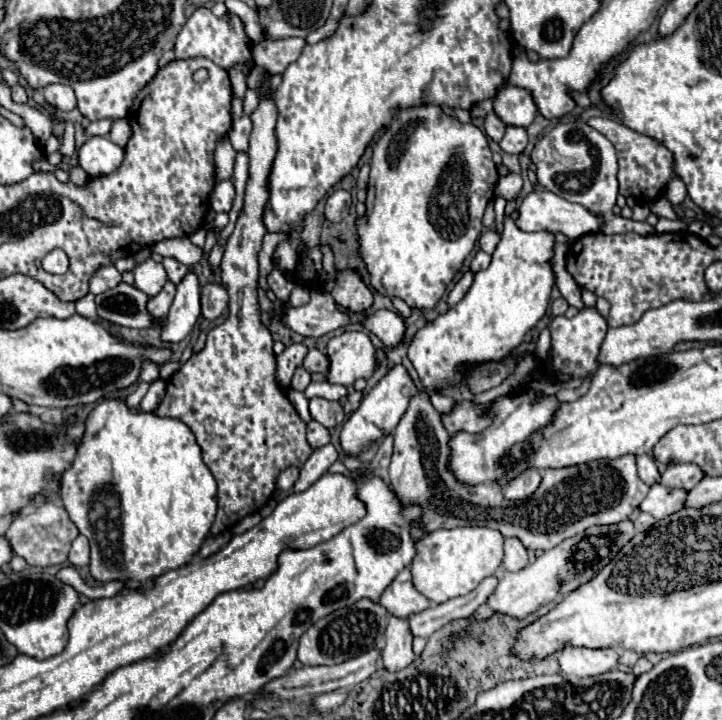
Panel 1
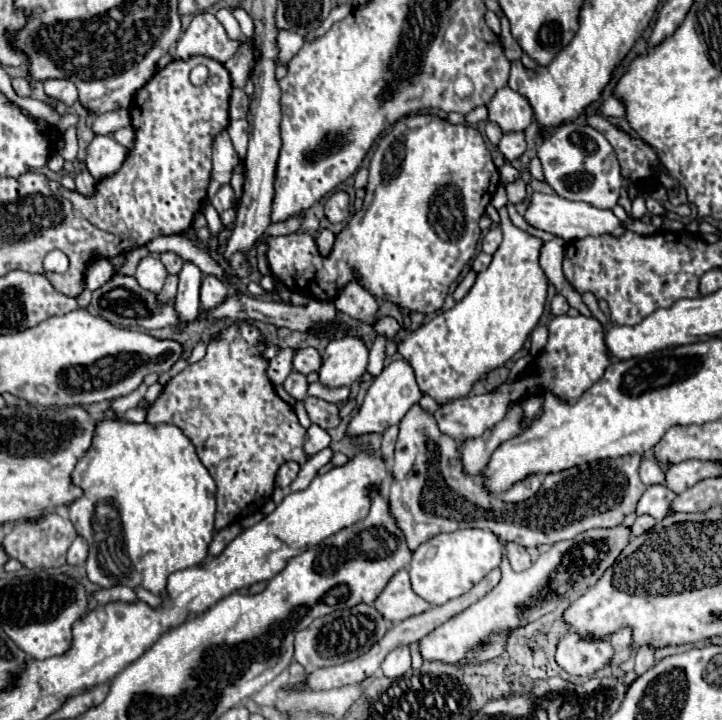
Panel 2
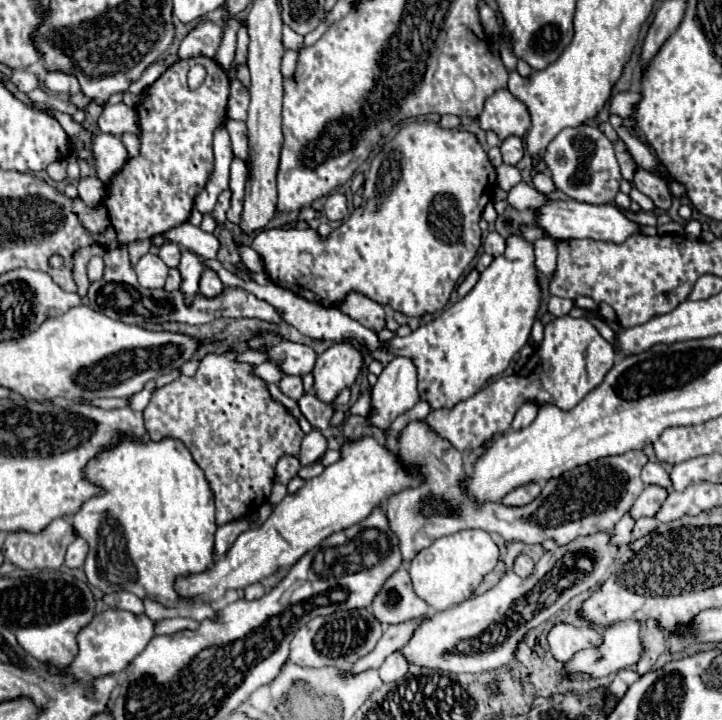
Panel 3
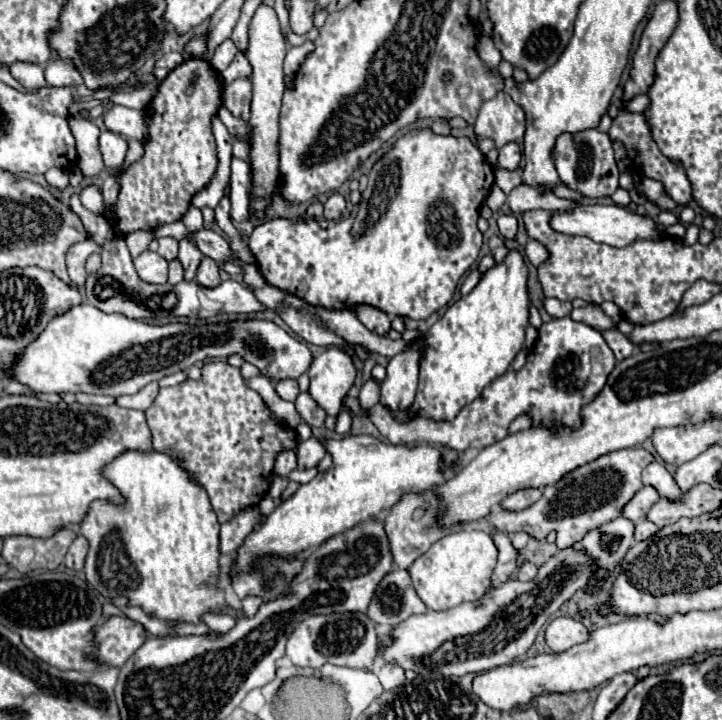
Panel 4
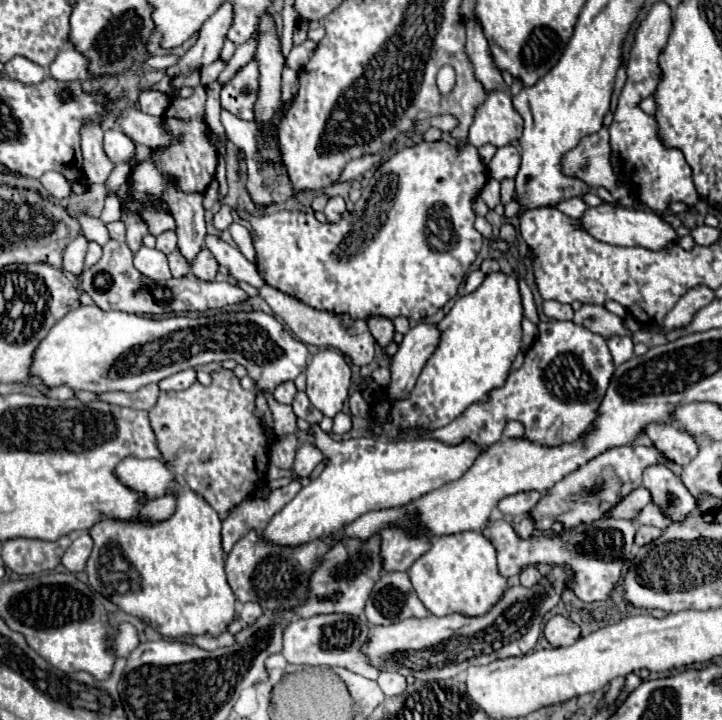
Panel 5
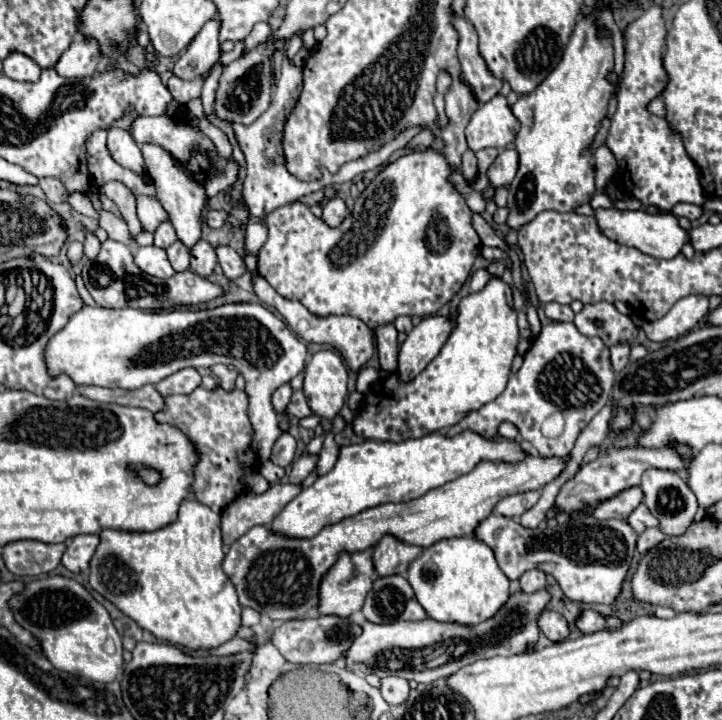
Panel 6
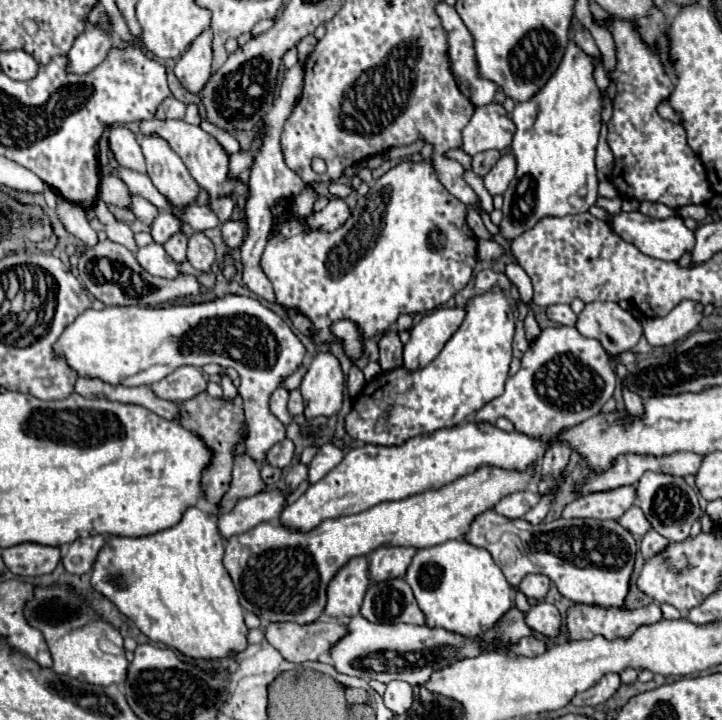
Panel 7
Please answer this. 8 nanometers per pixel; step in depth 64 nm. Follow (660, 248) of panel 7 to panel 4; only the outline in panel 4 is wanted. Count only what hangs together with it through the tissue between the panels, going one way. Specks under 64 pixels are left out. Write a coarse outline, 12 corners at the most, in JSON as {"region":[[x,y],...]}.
{"region":[[616,204],[552,212],[550,228],[628,246],[662,236],[652,218]]}

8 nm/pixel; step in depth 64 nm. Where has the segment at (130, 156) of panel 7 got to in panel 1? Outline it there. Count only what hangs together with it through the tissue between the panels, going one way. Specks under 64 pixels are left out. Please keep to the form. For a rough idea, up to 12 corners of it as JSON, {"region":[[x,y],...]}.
{"region":[[92,136],[78,148],[88,176],[114,172],[124,150],[106,136]]}

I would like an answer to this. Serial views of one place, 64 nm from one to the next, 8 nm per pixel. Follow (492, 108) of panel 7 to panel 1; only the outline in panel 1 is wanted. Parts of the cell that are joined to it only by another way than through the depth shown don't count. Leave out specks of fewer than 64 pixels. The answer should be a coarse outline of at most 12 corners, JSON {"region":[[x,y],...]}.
{"region":[[526,88],[498,92],[494,112],[504,124],[528,128],[538,108]]}

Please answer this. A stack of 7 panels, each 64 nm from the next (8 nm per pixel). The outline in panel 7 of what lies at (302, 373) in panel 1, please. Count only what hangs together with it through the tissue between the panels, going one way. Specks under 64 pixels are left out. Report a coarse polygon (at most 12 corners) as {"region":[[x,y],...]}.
{"region":[[276,388],[270,398],[272,414],[288,426],[288,390]]}

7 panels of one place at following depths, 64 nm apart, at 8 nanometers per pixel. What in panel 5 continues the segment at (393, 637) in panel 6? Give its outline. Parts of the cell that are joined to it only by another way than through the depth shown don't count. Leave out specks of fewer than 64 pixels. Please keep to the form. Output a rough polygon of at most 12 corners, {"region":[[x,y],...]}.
{"region":[[574,572],[508,586],[482,616],[372,626],[378,670],[420,680],[528,654]]}

